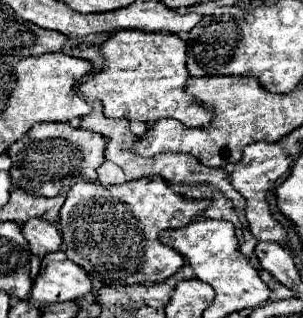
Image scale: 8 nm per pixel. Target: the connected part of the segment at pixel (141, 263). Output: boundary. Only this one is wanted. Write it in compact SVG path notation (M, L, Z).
M159 176L151 178L139 178L129 180L119 186L101 186L99 182L77 182L69 188L67 200L59 212L59 224L61 224L61 250L67 254L71 262L81 266L91 278L97 278L101 284L139 284L141 280L147 280L151 284L167 280L173 276L185 262L179 252L173 252L169 246L163 246L159 242L159 232L167 228L181 228L187 226L187 222L193 222L193 218L207 208L207 200L187 200L171 190L167 182Z

